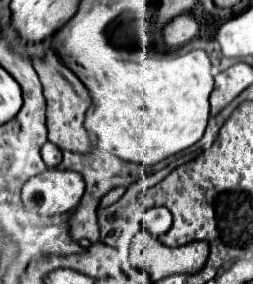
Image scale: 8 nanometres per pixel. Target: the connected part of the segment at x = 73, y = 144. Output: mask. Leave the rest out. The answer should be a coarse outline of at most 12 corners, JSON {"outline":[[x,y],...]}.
{"outline":[[49,49],[33,57],[49,141],[87,153],[85,85]]}

